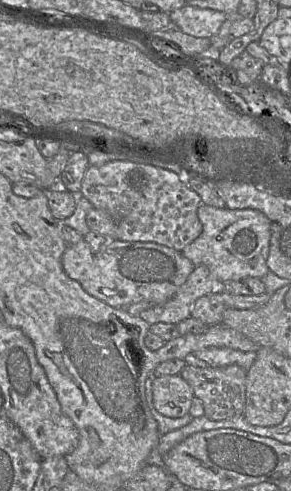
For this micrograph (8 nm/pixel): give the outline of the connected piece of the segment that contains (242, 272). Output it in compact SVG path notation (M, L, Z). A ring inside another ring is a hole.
M202 203L197 216L202 224L202 232L182 250L182 254L195 266L207 266L216 279L217 288L227 281L245 277L262 278L269 272L266 260L271 236L270 221L262 212L216 208Z

